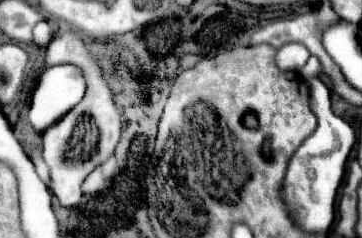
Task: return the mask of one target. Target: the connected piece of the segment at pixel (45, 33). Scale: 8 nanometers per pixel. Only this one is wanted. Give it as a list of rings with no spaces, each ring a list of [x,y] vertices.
[[[40,21],[40,23],[34,27],[34,43],[40,45],[40,47],[46,47],[50,39],[52,39],[50,25],[48,25],[46,21]]]

